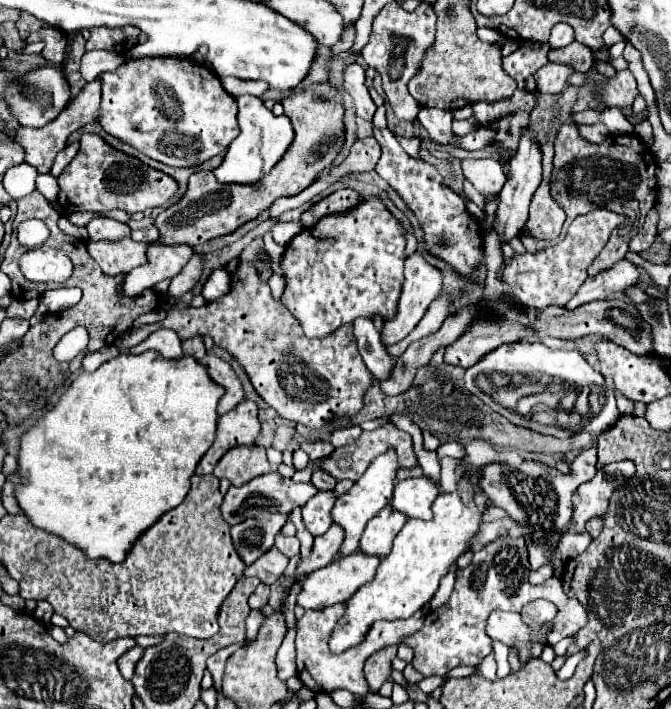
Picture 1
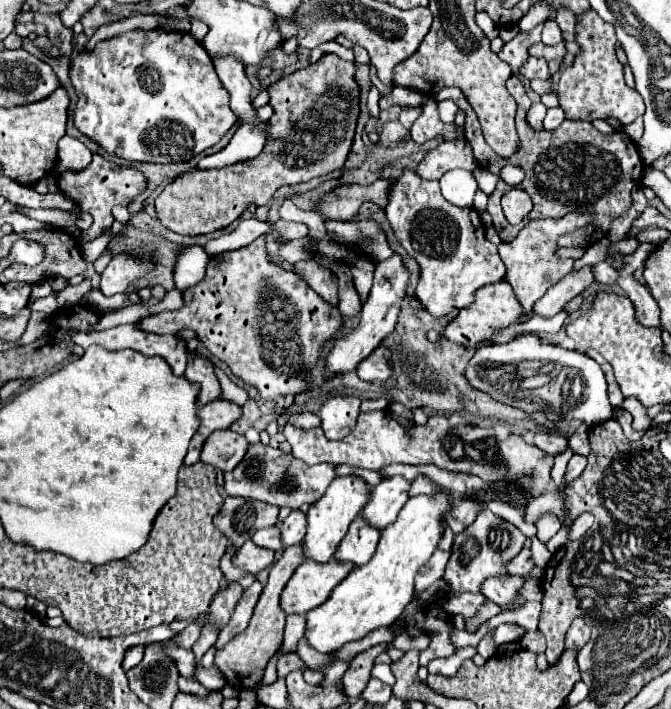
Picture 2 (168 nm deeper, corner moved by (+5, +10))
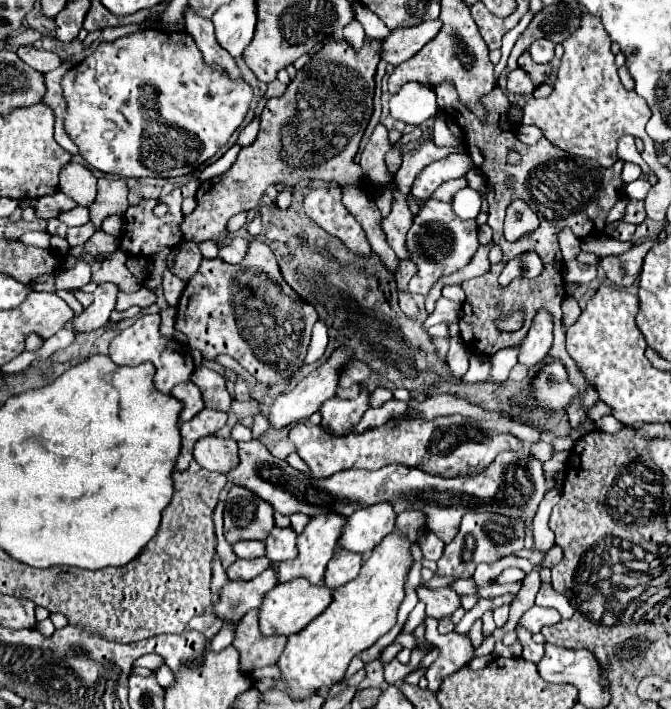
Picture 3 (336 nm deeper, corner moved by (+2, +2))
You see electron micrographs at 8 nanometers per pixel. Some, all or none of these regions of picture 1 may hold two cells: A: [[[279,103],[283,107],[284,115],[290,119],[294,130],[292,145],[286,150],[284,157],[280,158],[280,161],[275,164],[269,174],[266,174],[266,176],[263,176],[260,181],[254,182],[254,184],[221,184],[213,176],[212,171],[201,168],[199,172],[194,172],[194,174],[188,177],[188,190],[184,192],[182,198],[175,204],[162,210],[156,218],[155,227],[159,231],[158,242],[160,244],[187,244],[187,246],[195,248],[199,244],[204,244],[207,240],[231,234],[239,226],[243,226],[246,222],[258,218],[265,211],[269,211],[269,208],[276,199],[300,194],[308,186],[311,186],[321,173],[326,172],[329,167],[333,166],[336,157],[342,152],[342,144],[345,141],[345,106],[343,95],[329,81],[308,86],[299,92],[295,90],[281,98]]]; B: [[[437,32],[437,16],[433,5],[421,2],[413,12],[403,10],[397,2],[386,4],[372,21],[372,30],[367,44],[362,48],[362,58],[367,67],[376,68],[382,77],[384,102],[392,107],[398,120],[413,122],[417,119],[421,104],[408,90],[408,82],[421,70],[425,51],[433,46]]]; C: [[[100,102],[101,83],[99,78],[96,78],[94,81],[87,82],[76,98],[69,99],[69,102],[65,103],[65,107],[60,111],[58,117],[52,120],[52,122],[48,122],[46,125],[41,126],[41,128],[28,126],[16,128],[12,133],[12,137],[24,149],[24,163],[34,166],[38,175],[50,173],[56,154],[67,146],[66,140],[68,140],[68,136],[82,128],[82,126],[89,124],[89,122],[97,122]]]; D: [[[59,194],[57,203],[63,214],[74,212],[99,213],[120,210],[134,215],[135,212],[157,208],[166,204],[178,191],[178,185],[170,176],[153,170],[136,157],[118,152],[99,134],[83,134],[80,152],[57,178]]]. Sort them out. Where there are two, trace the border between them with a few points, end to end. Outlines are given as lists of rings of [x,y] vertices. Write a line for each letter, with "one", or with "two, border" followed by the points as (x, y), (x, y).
A: one
B: one
C: one
D: one

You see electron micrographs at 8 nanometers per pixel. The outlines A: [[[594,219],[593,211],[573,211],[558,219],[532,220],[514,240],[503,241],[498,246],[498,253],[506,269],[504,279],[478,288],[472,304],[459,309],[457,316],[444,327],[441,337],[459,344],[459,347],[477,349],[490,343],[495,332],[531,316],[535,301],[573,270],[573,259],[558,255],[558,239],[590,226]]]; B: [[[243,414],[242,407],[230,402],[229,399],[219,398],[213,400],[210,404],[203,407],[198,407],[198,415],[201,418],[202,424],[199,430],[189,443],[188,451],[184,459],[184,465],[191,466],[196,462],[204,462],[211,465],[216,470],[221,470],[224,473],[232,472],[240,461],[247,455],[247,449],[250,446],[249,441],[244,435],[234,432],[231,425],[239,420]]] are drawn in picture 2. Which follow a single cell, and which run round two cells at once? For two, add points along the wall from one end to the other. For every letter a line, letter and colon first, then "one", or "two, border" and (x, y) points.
A: two, border (503, 279), (509, 284), (525, 316)
B: two, border (229, 429), (221, 428), (215, 430), (206, 439), (199, 454), (200, 460)

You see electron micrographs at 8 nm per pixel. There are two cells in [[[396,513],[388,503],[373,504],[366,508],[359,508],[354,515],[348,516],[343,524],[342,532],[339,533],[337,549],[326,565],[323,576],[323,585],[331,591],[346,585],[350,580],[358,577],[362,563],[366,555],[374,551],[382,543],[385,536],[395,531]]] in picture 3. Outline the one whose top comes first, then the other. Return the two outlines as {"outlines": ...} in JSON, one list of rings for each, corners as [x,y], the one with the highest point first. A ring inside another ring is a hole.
{"outlines":[[[[388,503],[359,508],[348,516],[336,541],[337,547],[355,555],[366,556],[395,531],[396,513]]],[[[337,548],[326,565],[323,585],[329,590],[335,591],[350,580],[354,580],[360,573],[364,558],[363,555],[355,555],[350,551]]]]}

